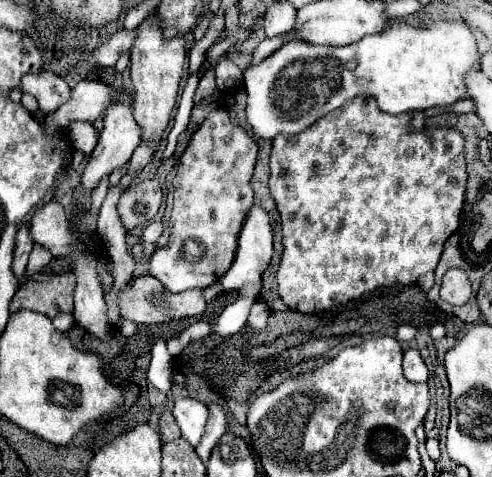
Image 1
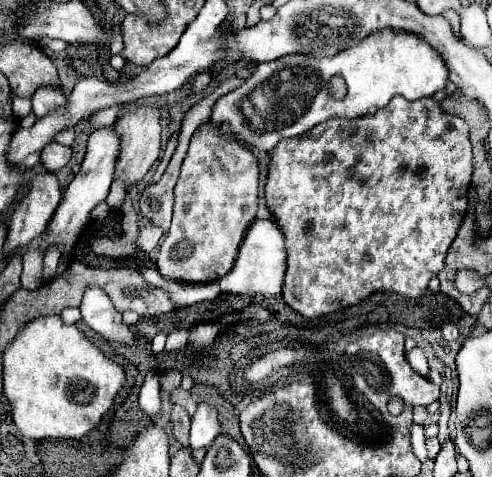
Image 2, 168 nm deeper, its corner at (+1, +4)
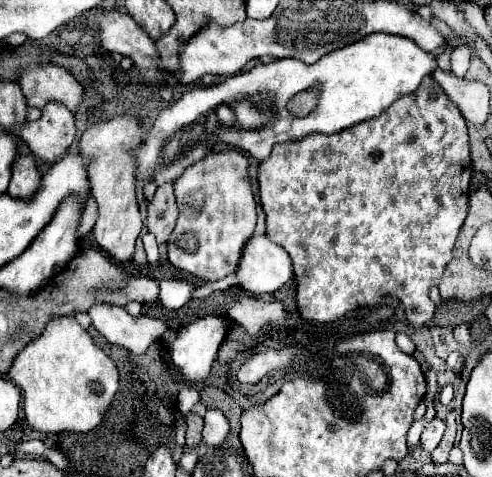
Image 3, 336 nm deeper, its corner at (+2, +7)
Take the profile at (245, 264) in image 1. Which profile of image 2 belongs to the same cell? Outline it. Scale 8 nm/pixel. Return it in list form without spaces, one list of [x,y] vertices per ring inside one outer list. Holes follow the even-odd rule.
[[[254,220],[248,228],[236,264],[232,270],[218,280],[222,292],[230,294],[246,294],[246,296],[280,296],[282,284],[286,274],[286,250],[284,250],[284,236],[272,220]]]

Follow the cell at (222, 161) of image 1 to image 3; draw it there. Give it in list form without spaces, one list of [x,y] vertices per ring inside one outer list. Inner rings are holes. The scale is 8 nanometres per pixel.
[[[235,149],[221,151],[221,153],[211,151],[201,161],[189,165],[183,171],[183,175],[175,181],[179,217],[167,241],[167,259],[173,267],[187,271],[203,281],[219,281],[237,269],[241,251],[249,241],[249,237],[253,235],[255,221],[257,221],[257,203],[251,191],[251,179],[249,179],[247,167],[249,167],[247,157]]]

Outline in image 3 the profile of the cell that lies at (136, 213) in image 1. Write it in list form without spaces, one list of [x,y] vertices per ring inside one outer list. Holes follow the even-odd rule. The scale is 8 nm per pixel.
[[[163,183],[157,187],[155,197],[147,203],[147,229],[157,237],[163,247],[177,221],[177,203],[173,195],[173,183]]]

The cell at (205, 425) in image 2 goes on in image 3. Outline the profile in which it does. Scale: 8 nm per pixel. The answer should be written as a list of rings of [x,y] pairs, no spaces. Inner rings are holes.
[[[207,409],[205,413],[205,425],[203,425],[203,443],[207,443],[209,447],[221,447],[227,433],[229,433],[229,423],[225,419],[225,415],[217,409]]]

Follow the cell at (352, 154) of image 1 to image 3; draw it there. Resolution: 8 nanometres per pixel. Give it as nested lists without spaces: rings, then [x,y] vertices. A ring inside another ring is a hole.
[[[425,77],[425,81],[421,83],[421,89],[417,93],[399,97],[379,117],[361,121],[361,123],[353,125],[351,129],[343,129],[341,133],[331,133],[331,135],[311,133],[311,135],[303,137],[301,141],[287,141],[287,143],[275,145],[271,155],[259,165],[259,193],[261,193],[261,205],[267,215],[267,235],[277,245],[285,247],[293,261],[299,315],[307,321],[331,323],[331,321],[343,317],[351,309],[375,305],[383,295],[393,295],[405,305],[407,319],[413,321],[415,327],[425,325],[433,317],[433,311],[435,311],[435,303],[429,299],[429,289],[439,283],[445,265],[451,261],[451,249],[455,245],[459,229],[468,213],[471,171],[473,171],[473,165],[471,165],[471,157],[469,157],[467,123],[465,123],[463,115],[459,113],[457,105],[441,91],[441,87],[433,81],[433,77]]]

